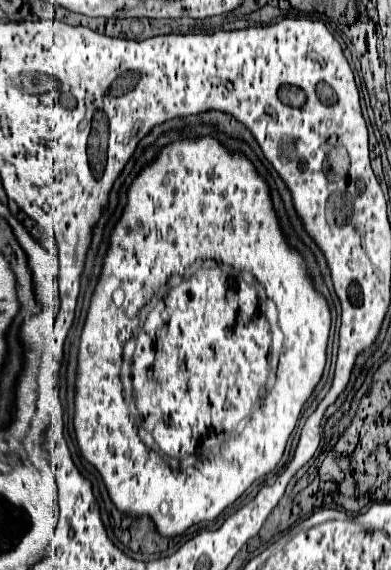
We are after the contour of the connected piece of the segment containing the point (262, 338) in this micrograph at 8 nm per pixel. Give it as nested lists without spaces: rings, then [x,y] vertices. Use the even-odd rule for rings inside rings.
[[[204,135],[204,137],[196,137],[196,139],[184,137],[184,139],[178,139],[178,141],[174,141],[174,143],[168,143],[166,147],[160,149],[158,157],[156,157],[152,163],[148,163],[146,167],[142,167],[142,171],[136,175],[136,179],[132,181],[132,185],[128,187],[128,193],[126,193],[126,195],[128,195],[128,201],[126,201],[126,207],[124,207],[120,219],[116,221],[116,225],[114,225],[114,229],[112,229],[112,233],[110,233],[110,247],[108,247],[108,251],[106,251],[106,255],[104,255],[102,273],[100,273],[100,277],[98,277],[98,281],[96,281],[96,289],[94,289],[94,293],[92,293],[90,307],[88,307],[88,313],[86,313],[86,321],[84,321],[82,335],[80,335],[80,351],[78,351],[76,390],[74,395],[74,427],[82,457],[84,457],[90,465],[94,465],[94,469],[100,473],[100,477],[102,477],[102,481],[104,481],[104,485],[106,485],[108,497],[110,497],[110,501],[114,503],[114,507],[116,507],[122,515],[126,515],[126,517],[130,517],[130,519],[150,517],[152,523],[154,523],[154,527],[156,527],[156,531],[158,531],[158,535],[162,535],[162,537],[176,537],[176,535],[184,533],[188,527],[192,527],[192,525],[198,525],[198,523],[202,523],[202,521],[212,521],[212,519],[216,519],[216,517],[218,517],[226,507],[230,507],[256,479],[266,477],[268,473],[272,473],[272,471],[276,469],[276,465],[280,463],[280,459],[282,459],[282,455],[284,455],[284,449],[286,449],[286,445],[288,445],[288,439],[290,439],[290,435],[292,435],[292,431],[294,431],[294,427],[296,427],[296,423],[298,423],[298,417],[302,415],[302,409],[304,409],[306,401],[312,397],[316,385],[320,383],[320,379],[322,379],[322,375],[324,375],[326,349],[328,349],[328,337],[330,337],[332,315],[330,315],[330,307],[328,307],[326,297],[316,289],[316,283],[314,283],[314,279],[312,279],[312,275],[310,275],[310,269],[308,269],[308,263],[306,263],[304,255],[288,243],[288,235],[282,231],[280,219],[278,219],[278,215],[276,215],[276,209],[272,207],[270,185],[266,183],[264,177],[260,177],[260,173],[256,171],[254,163],[252,163],[244,153],[228,149],[218,137],[214,137],[214,135]],[[196,259],[216,259],[216,261],[222,261],[222,265],[220,265],[220,263],[214,263],[212,267],[198,265],[198,271],[196,271],[196,273],[184,275],[186,269],[188,269],[188,265],[192,265],[192,261],[196,261]],[[235,269],[246,269],[246,271],[249,271],[251,275],[248,274],[248,279],[253,279],[254,285],[258,285],[259,282],[262,282],[263,288],[266,288],[266,295],[276,303],[276,307],[278,307],[278,321],[280,321],[280,347],[270,347],[270,343],[272,343],[270,323],[268,323],[266,315],[262,313],[262,305],[264,305],[264,303],[258,299],[256,287],[254,287],[254,285],[248,285],[248,283],[242,279],[240,271],[235,271]],[[172,273],[180,273],[180,275],[184,275],[184,277],[182,277],[182,281],[180,281],[176,287],[168,287],[164,297],[158,297],[154,309],[148,313],[148,317],[146,317],[146,321],[144,321],[144,327],[136,333],[136,351],[134,351],[134,355],[132,355],[132,369],[130,369],[130,377],[132,377],[132,403],[134,403],[134,407],[136,407],[136,411],[138,411],[138,417],[142,419],[142,427],[152,435],[152,439],[154,439],[155,443],[153,449],[146,449],[146,447],[142,445],[140,437],[138,437],[139,429],[135,424],[136,419],[128,411],[123,396],[121,380],[122,351],[124,341],[126,341],[128,337],[132,337],[132,333],[134,333],[138,309],[154,295],[156,287],[160,287],[162,283],[168,281],[168,277],[170,277]]]

